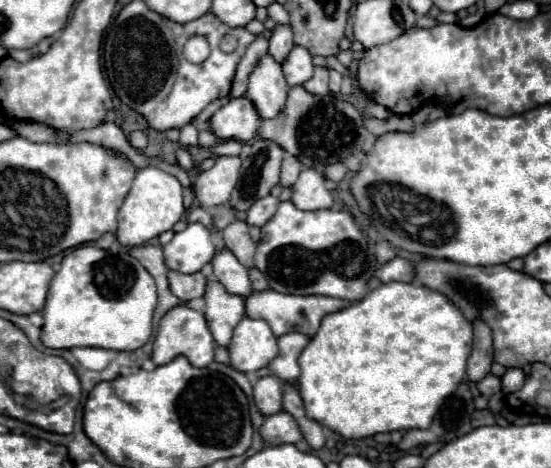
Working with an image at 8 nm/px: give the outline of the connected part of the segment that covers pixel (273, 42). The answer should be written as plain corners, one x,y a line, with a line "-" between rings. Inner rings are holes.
277,24
269,36
269,54
277,60
283,62
287,58
287,54
293,48
293,32
291,26
287,24

